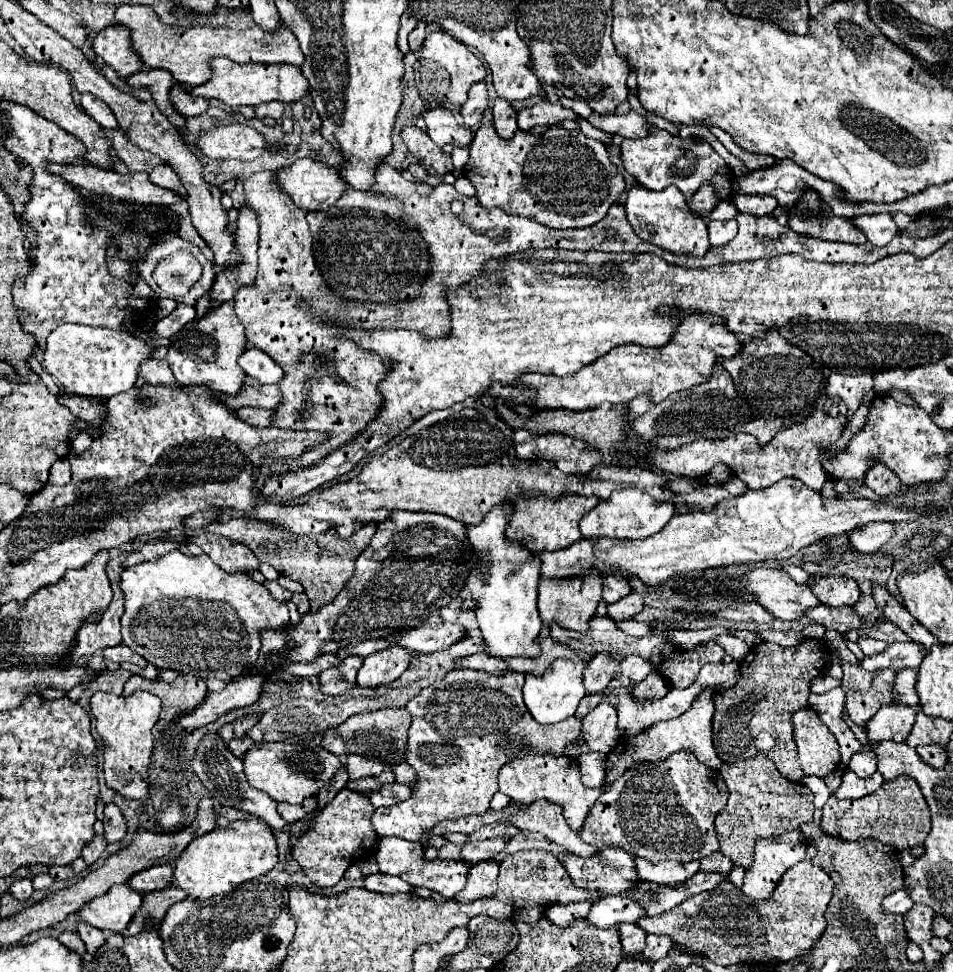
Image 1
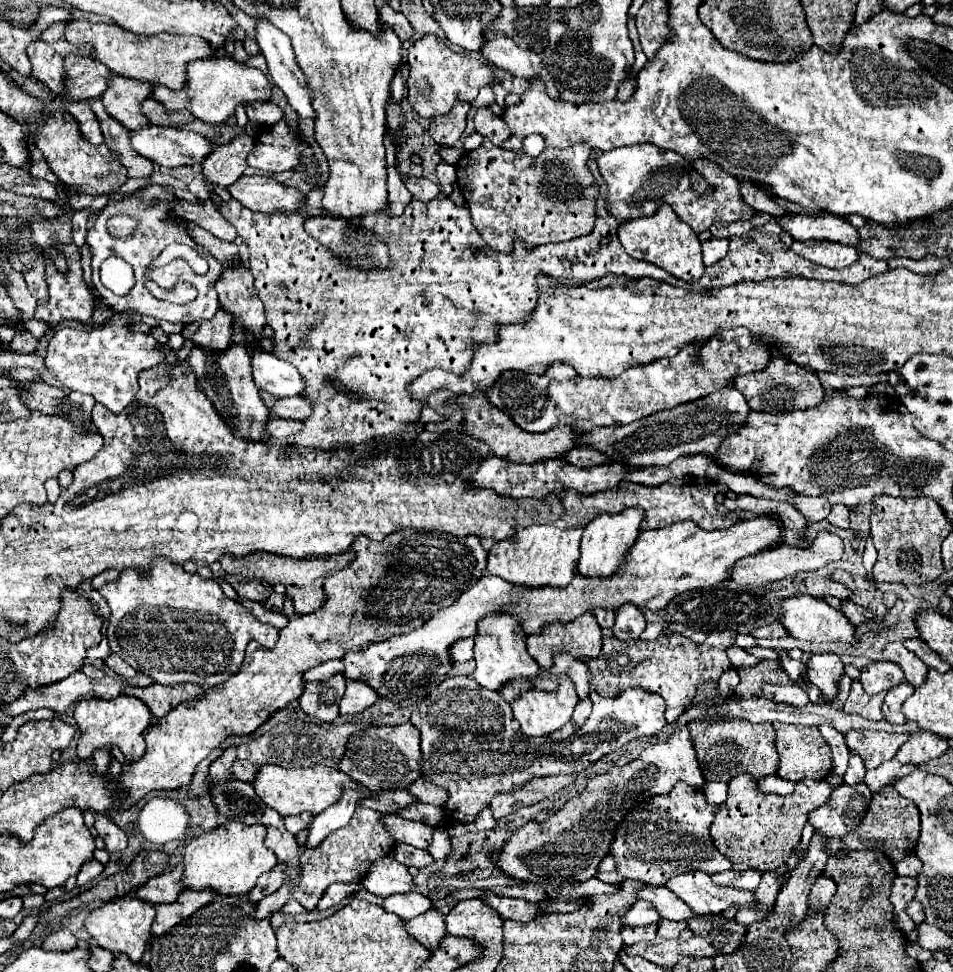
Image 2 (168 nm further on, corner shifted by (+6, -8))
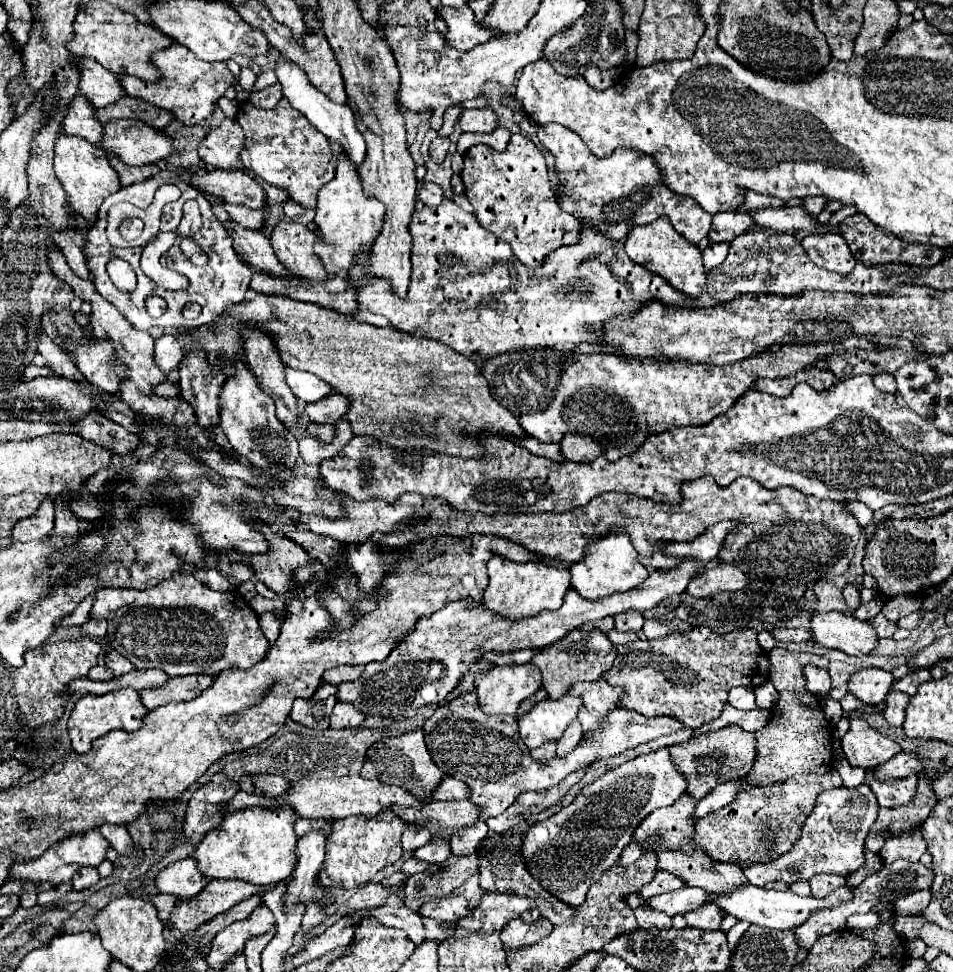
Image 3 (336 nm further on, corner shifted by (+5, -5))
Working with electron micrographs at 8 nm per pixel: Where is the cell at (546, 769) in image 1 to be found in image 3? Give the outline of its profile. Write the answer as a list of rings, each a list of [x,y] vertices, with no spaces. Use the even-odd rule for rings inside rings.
[[[586,768],[584,770],[574,770],[572,774],[568,774],[558,786],[546,790],[546,792],[524,792],[516,798],[516,802],[500,816],[496,818],[488,818],[486,824],[492,832],[508,832],[512,830],[512,826],[516,826],[518,822],[522,822],[524,818],[530,818],[532,814],[540,814],[544,812],[546,808],[552,808],[556,804],[562,802],[562,798],[568,794],[568,790],[580,782],[580,778],[586,774]]]

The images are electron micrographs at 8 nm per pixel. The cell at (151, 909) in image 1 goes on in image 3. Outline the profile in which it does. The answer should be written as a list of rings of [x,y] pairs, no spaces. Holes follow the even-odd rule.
[[[212,880],[196,898],[184,900],[172,912],[172,926],[180,932],[188,932],[192,928],[202,926],[204,922],[212,920],[216,914],[230,910],[232,906],[240,904],[242,900],[258,894],[262,896],[276,886],[252,886],[240,880]]]

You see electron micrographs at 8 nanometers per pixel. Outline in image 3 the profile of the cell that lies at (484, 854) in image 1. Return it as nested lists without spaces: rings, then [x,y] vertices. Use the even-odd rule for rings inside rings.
[[[668,748],[652,750],[624,762],[608,770],[596,782],[584,786],[584,790],[560,812],[528,828],[522,844],[526,868],[552,896],[572,908],[582,906],[592,882],[618,864],[636,826],[652,814],[652,810],[672,806],[684,792],[686,780],[674,768]]]

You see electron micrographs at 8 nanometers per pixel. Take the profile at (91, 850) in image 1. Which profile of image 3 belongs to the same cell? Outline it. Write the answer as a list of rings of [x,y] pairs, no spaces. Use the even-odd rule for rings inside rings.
[[[86,866],[86,868],[80,868],[80,870],[74,874],[74,878],[72,878],[72,888],[80,892],[80,890],[86,890],[86,888],[94,886],[98,880],[100,880],[98,870],[92,868],[92,866]]]

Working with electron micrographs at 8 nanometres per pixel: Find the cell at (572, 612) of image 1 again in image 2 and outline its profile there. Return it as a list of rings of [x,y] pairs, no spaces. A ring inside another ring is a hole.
[[[583,613],[571,625],[547,625],[543,637],[527,637],[529,655],[541,665],[553,665],[553,653],[563,651],[575,659],[599,657],[601,653],[601,627],[593,613]]]

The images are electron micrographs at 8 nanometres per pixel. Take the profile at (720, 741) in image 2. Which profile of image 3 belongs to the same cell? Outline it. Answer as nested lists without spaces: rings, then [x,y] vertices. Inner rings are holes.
[[[726,726],[714,732],[702,734],[698,738],[692,738],[688,742],[670,746],[668,750],[672,754],[672,762],[676,764],[676,768],[680,768],[680,774],[688,778],[686,794],[700,800],[706,794],[710,794],[716,788],[716,784],[742,778],[750,772],[756,756],[756,738],[752,732],[746,732],[740,726]]]

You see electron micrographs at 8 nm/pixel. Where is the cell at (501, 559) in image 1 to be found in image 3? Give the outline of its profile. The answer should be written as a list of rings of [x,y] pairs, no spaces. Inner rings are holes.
[[[512,664],[512,666],[492,666],[488,672],[476,674],[476,698],[484,714],[510,714],[514,716],[522,700],[530,698],[542,686],[540,668],[534,664]]]

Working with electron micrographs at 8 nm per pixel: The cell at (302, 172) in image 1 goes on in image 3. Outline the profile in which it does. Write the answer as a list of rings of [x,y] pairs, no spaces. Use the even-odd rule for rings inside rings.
[[[214,170],[200,176],[192,174],[188,184],[228,204],[242,204],[248,208],[262,208],[266,204],[266,194],[260,184],[242,170]]]

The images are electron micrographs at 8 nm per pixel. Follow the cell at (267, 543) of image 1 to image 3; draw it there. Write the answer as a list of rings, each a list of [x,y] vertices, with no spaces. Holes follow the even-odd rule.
[[[252,520],[252,526],[256,526],[256,530],[260,530],[264,534],[264,538],[268,538],[268,544],[272,546],[272,550],[268,550],[268,554],[236,554],[236,550],[232,550],[230,560],[234,562],[244,562],[248,566],[252,566],[256,578],[260,582],[264,582],[270,590],[274,590],[276,594],[280,594],[282,598],[290,598],[290,584],[292,584],[292,574],[298,566],[304,566],[310,562],[310,556],[306,550],[302,550],[296,542],[292,542],[290,538],[286,538],[284,534],[276,534],[272,532],[272,528],[268,524],[260,524],[256,520]]]

